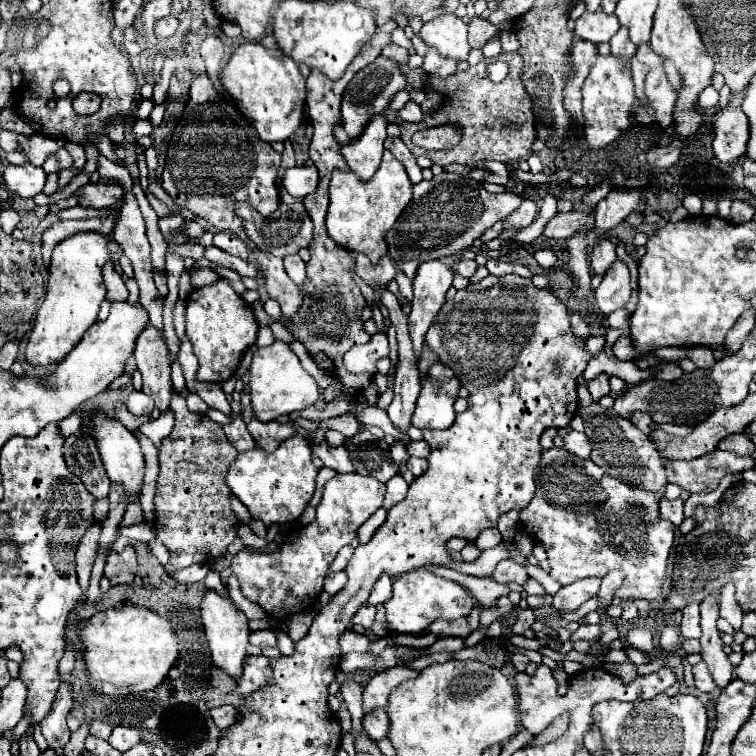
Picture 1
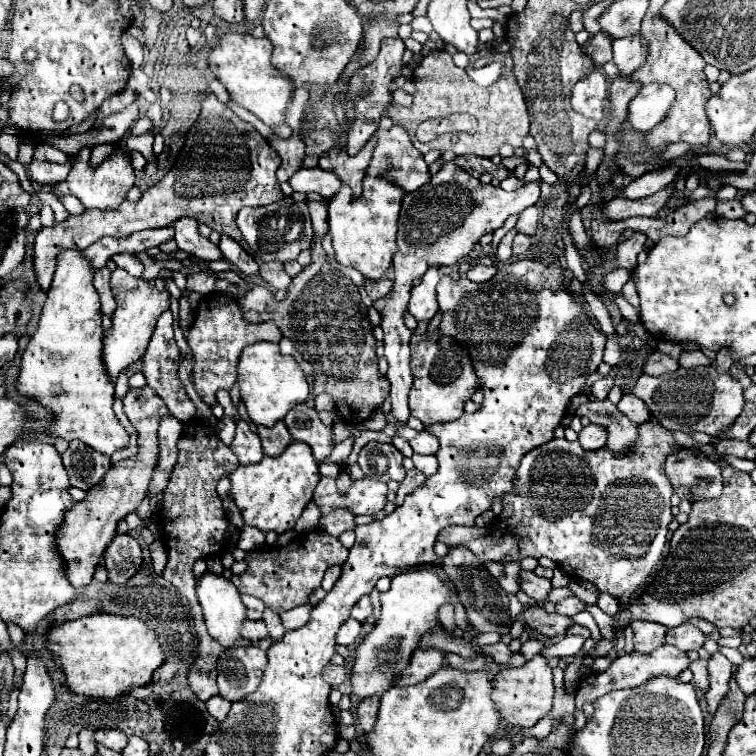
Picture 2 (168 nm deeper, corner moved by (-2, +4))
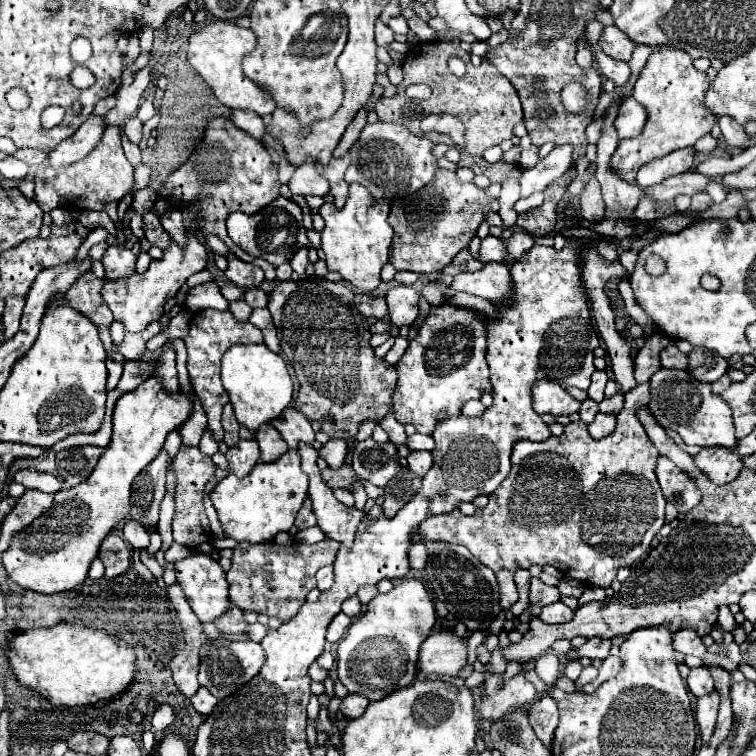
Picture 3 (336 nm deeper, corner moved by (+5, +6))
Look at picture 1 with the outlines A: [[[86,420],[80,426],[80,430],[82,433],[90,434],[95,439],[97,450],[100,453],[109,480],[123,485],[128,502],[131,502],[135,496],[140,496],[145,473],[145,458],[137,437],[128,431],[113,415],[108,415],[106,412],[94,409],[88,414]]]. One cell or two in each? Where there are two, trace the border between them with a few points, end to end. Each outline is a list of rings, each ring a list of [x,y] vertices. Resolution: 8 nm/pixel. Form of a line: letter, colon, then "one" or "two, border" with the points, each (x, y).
A: one

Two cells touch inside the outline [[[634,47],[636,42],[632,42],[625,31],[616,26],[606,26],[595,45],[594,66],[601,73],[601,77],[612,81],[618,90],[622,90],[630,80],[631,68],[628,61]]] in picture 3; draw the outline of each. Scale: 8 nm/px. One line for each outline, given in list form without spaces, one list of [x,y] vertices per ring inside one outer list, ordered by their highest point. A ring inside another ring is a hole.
[[[606,26],[595,45],[596,51],[600,51],[606,57],[624,62],[630,61],[634,47],[636,47],[636,42],[632,42],[625,31],[616,26]]]
[[[600,51],[594,52],[594,66],[601,73],[601,77],[609,79],[614,83],[616,89],[622,90],[626,82],[630,80],[631,68],[628,65],[629,63],[606,57]]]

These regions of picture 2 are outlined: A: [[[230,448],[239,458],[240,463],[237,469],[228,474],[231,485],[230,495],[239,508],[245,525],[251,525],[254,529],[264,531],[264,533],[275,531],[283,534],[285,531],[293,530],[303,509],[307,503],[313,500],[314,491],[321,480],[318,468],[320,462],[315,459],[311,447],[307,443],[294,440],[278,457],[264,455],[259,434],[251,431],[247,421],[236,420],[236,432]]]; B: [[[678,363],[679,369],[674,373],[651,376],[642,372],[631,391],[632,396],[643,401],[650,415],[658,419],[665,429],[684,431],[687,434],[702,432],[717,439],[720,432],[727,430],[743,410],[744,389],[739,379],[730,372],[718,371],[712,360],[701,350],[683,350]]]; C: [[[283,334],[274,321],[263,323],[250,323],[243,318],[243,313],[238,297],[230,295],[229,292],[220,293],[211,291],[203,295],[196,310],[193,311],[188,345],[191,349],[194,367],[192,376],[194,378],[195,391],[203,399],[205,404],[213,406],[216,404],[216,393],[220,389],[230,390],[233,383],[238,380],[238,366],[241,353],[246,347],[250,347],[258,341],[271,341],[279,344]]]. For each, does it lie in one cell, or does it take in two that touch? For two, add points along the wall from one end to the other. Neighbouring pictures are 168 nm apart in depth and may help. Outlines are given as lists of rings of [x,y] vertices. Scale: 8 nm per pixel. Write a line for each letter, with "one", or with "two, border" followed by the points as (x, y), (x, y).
A: two, border (264, 455), (257, 462), (240, 464)
B: two, border (711, 364), (692, 367), (680, 366)
C: one

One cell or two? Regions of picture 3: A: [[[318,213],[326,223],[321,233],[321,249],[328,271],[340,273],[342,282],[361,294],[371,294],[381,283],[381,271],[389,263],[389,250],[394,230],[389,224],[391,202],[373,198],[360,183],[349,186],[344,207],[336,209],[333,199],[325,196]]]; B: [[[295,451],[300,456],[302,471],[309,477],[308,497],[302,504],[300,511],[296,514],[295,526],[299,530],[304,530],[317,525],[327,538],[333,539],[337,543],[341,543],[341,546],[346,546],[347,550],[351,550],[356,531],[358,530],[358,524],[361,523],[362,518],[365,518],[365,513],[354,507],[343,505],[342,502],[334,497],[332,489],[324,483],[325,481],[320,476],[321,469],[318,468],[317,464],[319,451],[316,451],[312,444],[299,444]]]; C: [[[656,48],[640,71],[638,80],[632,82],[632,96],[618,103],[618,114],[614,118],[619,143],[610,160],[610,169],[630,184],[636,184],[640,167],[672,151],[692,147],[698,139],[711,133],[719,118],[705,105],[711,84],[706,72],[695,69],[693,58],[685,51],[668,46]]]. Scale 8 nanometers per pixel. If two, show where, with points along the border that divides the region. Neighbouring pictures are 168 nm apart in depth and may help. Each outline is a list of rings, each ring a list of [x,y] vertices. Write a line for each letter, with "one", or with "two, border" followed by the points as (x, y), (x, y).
A: one
B: two, border (308, 496), (312, 510), (317, 524)
C: two, border (631, 97), (644, 109), (646, 113), (645, 123), (637, 136), (619, 140)

